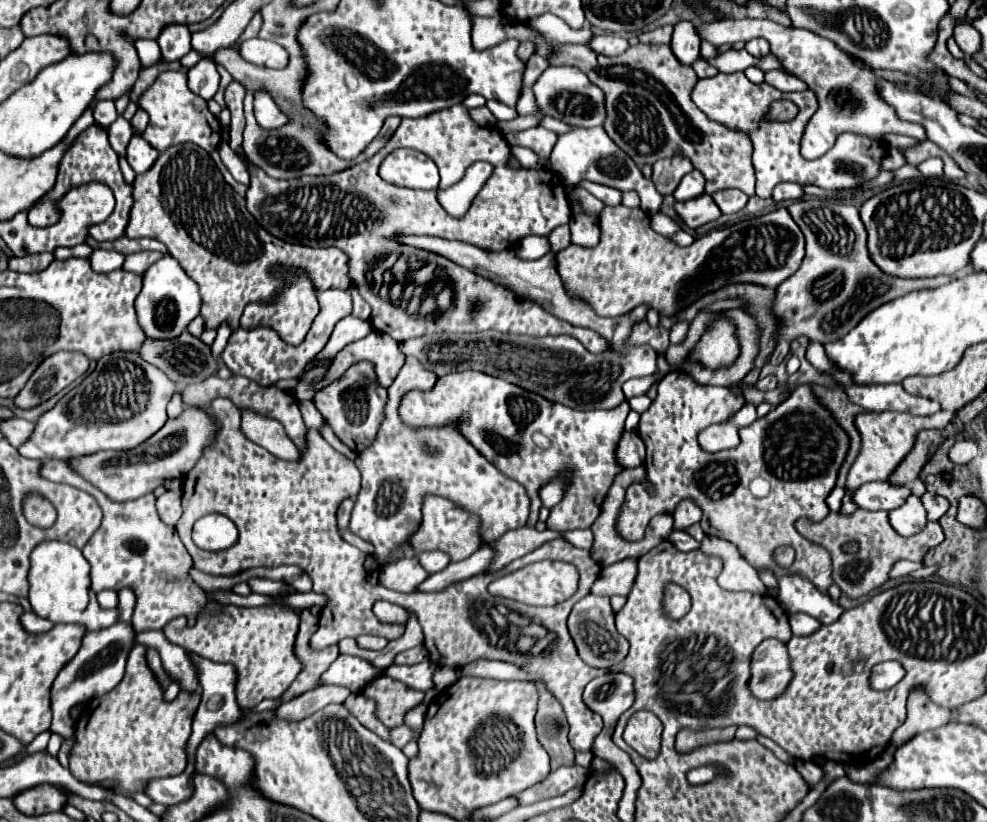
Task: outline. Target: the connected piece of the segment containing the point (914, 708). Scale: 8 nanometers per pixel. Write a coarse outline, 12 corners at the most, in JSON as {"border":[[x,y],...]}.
{"border":[[912,693],[908,719],[891,742],[900,747],[914,735],[946,725],[950,711],[924,693]]}

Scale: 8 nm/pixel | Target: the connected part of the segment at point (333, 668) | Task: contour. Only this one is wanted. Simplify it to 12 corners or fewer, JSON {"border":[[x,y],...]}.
{"border":[[338,655],[320,685],[362,691],[382,671],[368,661]]}

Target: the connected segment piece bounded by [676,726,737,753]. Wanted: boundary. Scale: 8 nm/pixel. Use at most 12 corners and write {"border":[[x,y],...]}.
{"border":[[737,727],[692,731],[676,736],[676,751],[690,753],[716,741],[732,741]]}

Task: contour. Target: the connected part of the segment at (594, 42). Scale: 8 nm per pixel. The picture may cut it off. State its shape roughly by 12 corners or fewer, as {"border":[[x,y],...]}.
{"border":[[594,35],[588,43],[600,55],[620,55],[628,41],[618,35]]}

